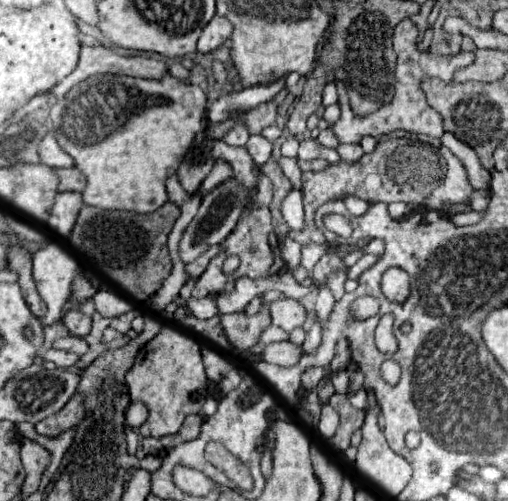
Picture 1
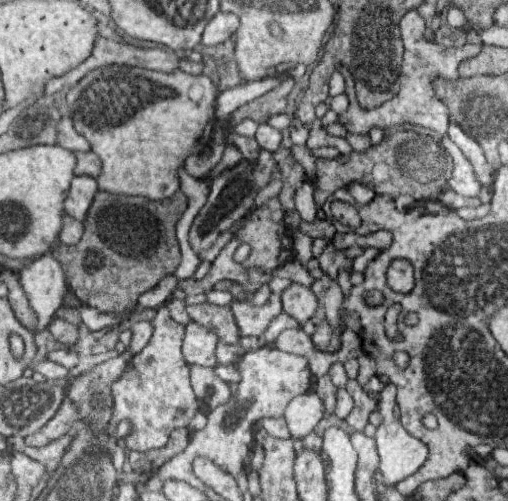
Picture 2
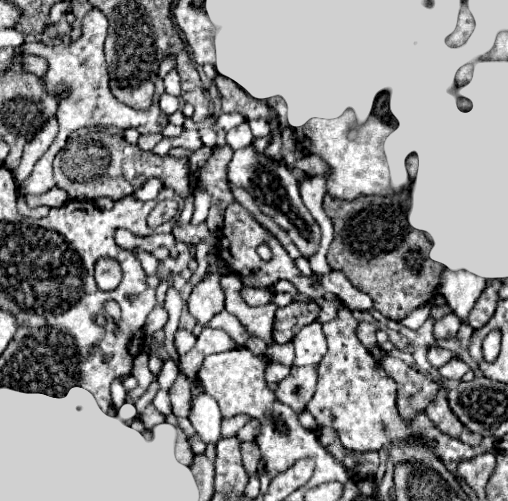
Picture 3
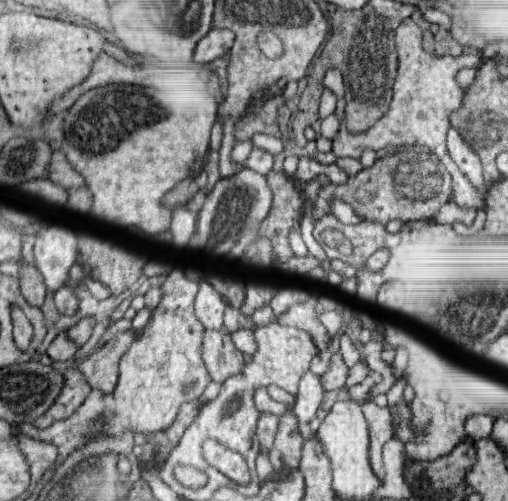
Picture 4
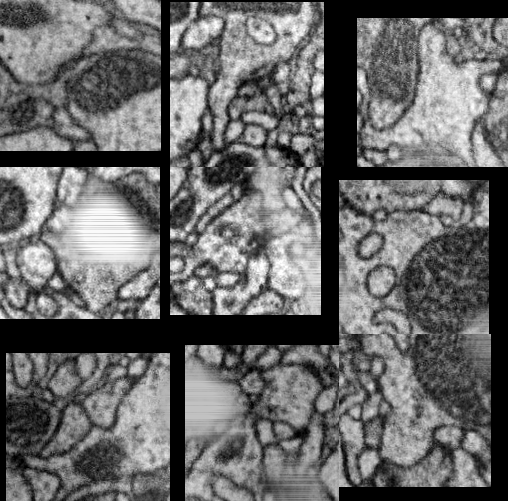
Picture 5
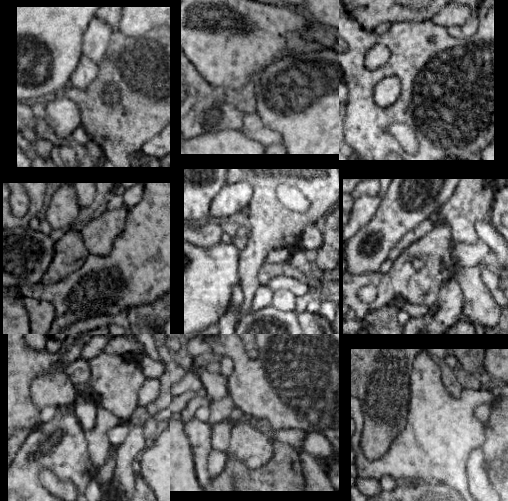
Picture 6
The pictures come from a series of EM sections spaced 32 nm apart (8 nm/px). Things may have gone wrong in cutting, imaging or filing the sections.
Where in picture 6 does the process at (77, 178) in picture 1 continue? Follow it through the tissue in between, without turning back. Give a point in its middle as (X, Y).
(110, 11)

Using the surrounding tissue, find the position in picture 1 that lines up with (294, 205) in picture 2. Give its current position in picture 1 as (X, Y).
(284, 216)

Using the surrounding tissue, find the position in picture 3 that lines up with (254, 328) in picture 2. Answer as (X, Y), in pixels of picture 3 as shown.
(253, 328)

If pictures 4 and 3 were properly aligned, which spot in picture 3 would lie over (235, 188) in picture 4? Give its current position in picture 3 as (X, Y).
(263, 161)

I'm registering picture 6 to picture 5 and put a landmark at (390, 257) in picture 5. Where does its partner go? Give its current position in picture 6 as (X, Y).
(395, 70)

